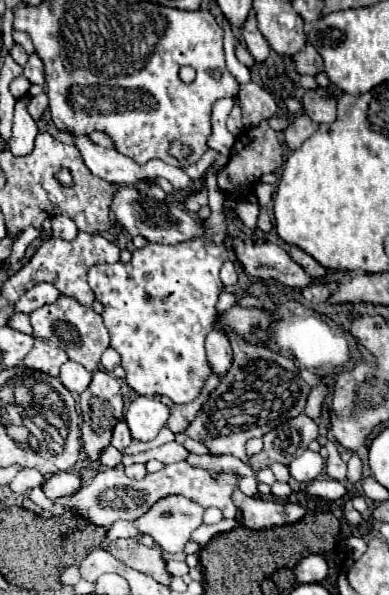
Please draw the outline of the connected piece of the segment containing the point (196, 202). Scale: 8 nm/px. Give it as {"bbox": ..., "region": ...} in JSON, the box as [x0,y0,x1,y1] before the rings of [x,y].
{"bbox":[185,187,207,213],"region":[[[201,187],[185,197],[185,207],[189,213],[197,213],[203,205],[207,205],[207,187]]]}

